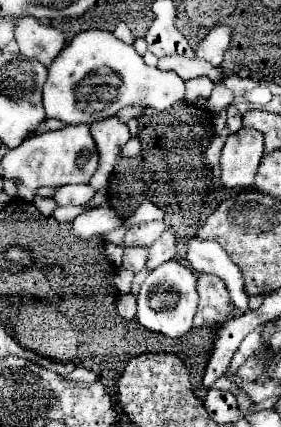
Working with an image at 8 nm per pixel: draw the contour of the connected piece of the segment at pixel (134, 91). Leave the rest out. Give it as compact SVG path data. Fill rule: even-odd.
M89 29L79 33L55 59L49 67L49 77L43 87L43 107L47 117L59 119L63 123L95 123L119 113L127 105L143 105L151 109L169 109L173 103L179 103L185 93L185 83L175 71L159 71L143 63L143 57L137 55L133 45L119 41L111 31Z

